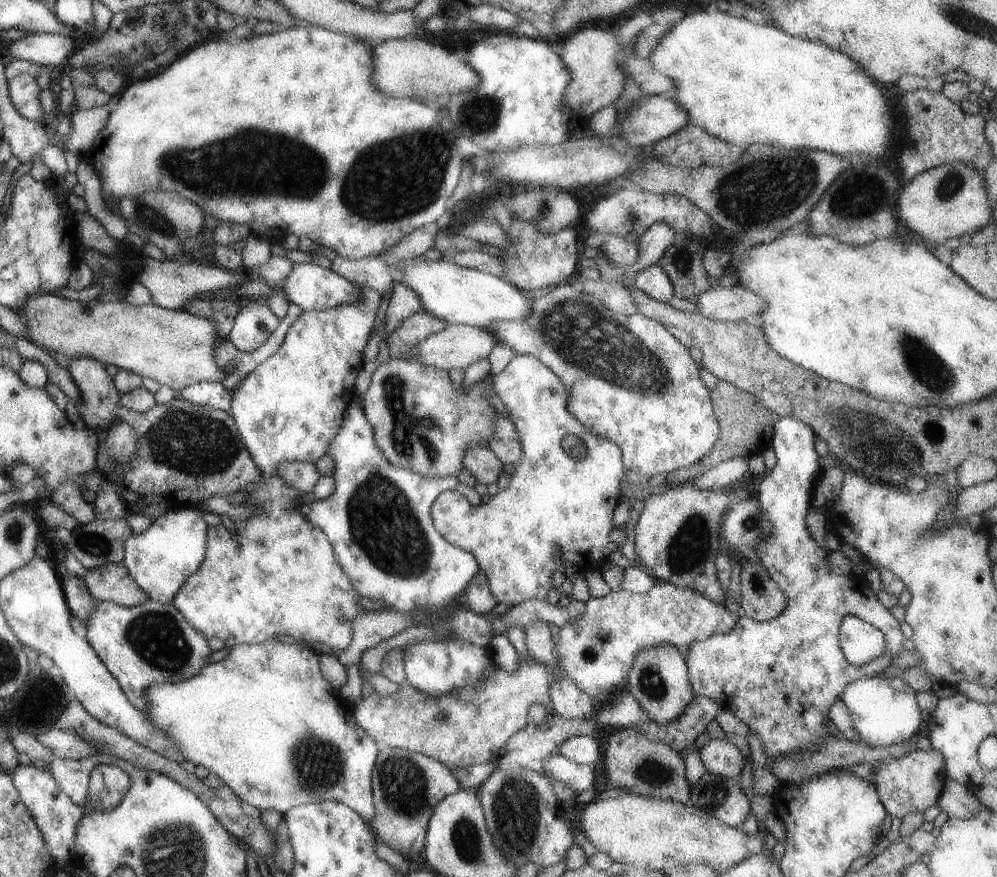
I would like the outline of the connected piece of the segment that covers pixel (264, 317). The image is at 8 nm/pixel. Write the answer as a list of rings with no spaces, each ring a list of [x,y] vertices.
[[[265,300],[251,301],[240,309],[227,336],[239,351],[255,351],[267,342],[280,322]]]

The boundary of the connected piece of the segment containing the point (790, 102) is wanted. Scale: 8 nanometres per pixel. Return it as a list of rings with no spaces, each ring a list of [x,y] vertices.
[[[700,8],[696,12],[687,13],[680,22],[671,26],[667,34],[664,34],[658,41],[647,61],[654,67],[656,72],[671,78],[673,94],[669,96],[685,110],[690,125],[700,127],[703,131],[724,142],[734,143],[744,148],[760,143],[761,145],[772,145],[787,149],[822,150],[848,157],[850,160],[852,156],[868,156],[868,158],[874,160],[874,158],[879,158],[890,148],[894,124],[900,121],[892,116],[892,110],[897,112],[899,110],[897,108],[892,109],[892,106],[888,104],[884,92],[876,85],[876,80],[861,67],[861,63],[858,63],[846,53],[839,49],[830,48],[820,41],[791,35],[780,28],[776,28],[776,26],[768,26],[768,23],[757,24],[744,17],[732,16],[730,13],[727,14],[716,8]]]

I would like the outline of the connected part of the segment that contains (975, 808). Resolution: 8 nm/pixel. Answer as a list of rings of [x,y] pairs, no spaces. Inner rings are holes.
[[[947,778],[937,802],[950,817],[959,819],[970,818],[981,809],[981,802],[970,787],[950,778]]]

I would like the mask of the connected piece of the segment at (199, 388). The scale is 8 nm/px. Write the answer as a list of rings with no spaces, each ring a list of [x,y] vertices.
[[[200,381],[183,388],[180,392],[180,398],[229,412],[233,391],[216,381]]]

